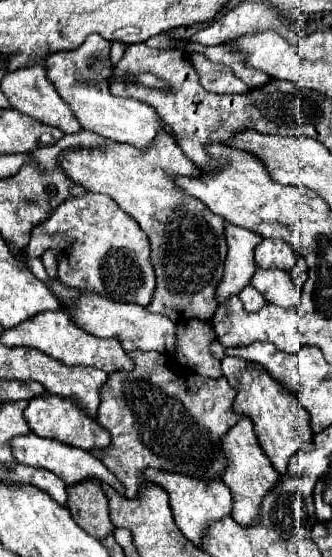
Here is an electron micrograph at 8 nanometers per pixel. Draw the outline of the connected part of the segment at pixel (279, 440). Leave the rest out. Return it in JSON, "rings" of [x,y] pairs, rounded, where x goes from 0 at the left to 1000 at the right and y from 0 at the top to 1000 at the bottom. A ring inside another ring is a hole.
{"rings":[[[675,643],[669,668],[687,689],[717,704],[699,725],[705,740],[747,747],[765,758],[771,786],[789,808],[801,811],[801,819],[813,822],[825,844],[837,851],[861,851],[873,819],[886,819],[904,804],[922,804],[928,797],[940,797],[940,768],[928,758],[928,740],[916,740],[916,732],[904,732],[904,725],[892,725],[880,711],[867,711],[861,704],[843,704],[843,689],[831,689],[831,682],[819,682],[807,668],[795,668],[795,661],[783,661],[777,654],[747,654],[711,643]]]}

